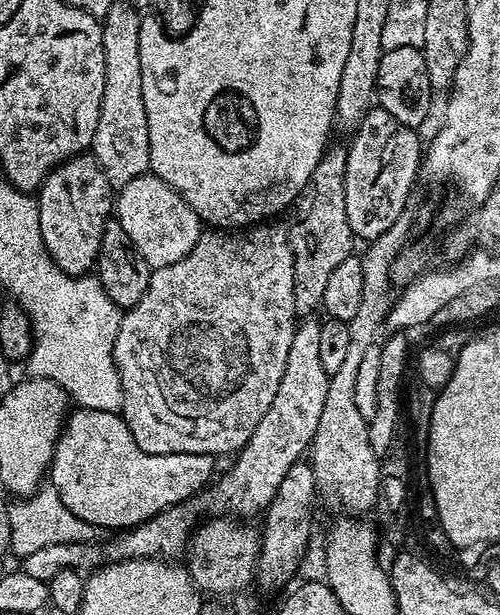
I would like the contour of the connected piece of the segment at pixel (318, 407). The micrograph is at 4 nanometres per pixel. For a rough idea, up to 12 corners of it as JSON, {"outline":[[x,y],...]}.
{"outline":[[298,321],[279,392],[233,470],[97,544],[47,544],[25,574],[177,560],[206,516],[264,512],[312,447],[330,374]]}

